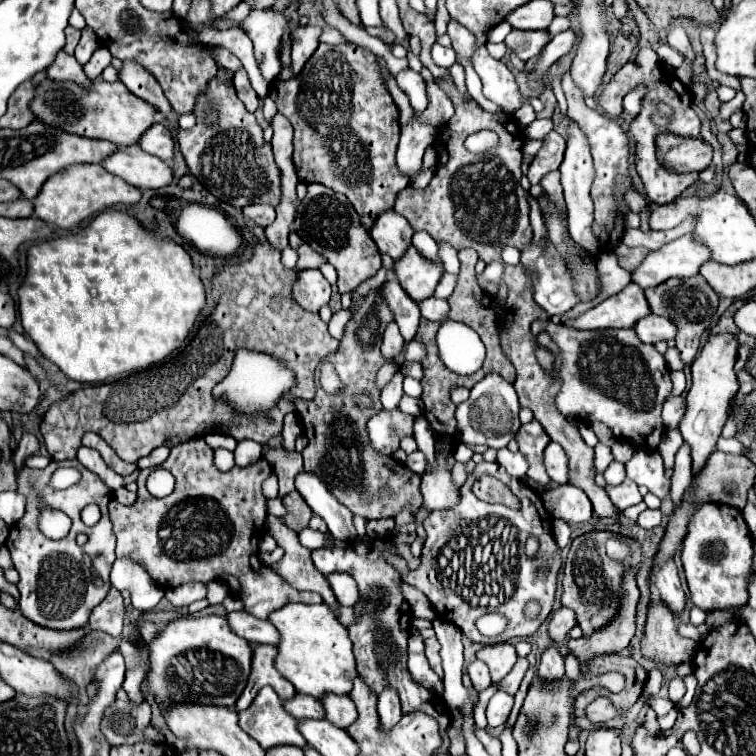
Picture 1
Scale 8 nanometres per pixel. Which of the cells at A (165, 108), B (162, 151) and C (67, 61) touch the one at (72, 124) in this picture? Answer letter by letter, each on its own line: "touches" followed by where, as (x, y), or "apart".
A: touches (137, 95)
B: touches (144, 132)
C: touches (69, 80)

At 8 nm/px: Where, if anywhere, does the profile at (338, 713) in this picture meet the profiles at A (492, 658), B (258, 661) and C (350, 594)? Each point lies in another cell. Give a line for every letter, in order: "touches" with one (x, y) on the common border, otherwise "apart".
A: apart
B: apart
C: apart

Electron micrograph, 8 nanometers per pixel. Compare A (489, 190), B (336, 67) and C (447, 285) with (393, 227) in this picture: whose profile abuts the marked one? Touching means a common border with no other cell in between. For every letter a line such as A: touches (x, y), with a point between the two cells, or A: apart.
A: touches (405, 218)
B: touches (377, 215)
C: apart

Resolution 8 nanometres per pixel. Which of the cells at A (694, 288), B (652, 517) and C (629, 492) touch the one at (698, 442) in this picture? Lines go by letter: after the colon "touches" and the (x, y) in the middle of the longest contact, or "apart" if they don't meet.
A: touches (690, 374)
B: apart
C: apart

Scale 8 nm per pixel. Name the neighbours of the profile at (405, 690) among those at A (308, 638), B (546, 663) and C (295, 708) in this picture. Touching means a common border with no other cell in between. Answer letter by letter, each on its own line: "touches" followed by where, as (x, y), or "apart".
A: touches (352, 650)
B: apart
C: apart

